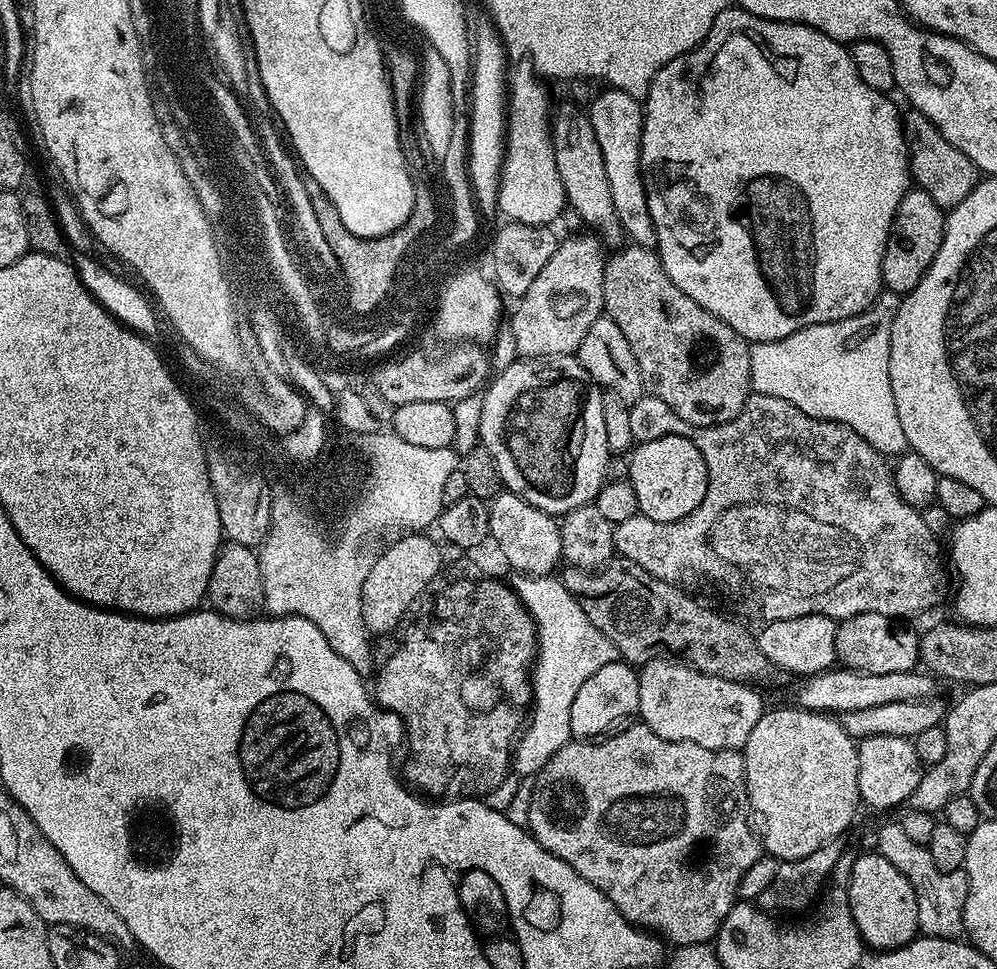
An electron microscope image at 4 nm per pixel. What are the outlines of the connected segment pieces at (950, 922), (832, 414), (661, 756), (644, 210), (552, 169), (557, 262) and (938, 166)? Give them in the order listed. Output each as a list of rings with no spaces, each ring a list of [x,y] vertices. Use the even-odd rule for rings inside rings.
[[[899,822],[881,826],[874,848],[882,858],[886,858],[886,862],[891,862],[897,870],[902,870],[910,886],[914,886],[914,894],[918,898],[919,935],[943,940],[957,939],[964,932],[964,907],[968,893],[968,876],[964,869],[940,872],[938,866],[934,866],[934,858],[930,858],[928,845],[911,841]]]
[[[884,290],[865,312],[856,316],[806,326],[786,338],[753,343],[750,347],[752,392],[782,398],[816,420],[838,422],[854,430],[854,434],[870,442],[870,446],[885,457],[896,458],[909,451],[906,434],[902,434],[902,422],[898,422],[898,406],[894,406],[894,390],[890,386],[890,330],[900,301],[897,293]]]
[[[643,722],[631,724],[630,727],[616,732],[613,736],[605,736],[599,742],[576,740],[550,762],[541,772],[536,773],[536,785],[530,801],[530,814],[527,827],[530,835],[544,847],[547,852],[562,858],[575,872],[582,874],[586,882],[598,886],[610,902],[624,915],[631,924],[645,930],[651,930],[655,935],[663,938],[669,945],[683,946],[686,944],[708,944],[722,926],[726,914],[738,903],[736,896],[740,892],[740,883],[744,875],[759,862],[762,857],[762,844],[750,823],[750,809],[748,806],[748,791],[746,790],[746,766],[744,765],[743,751],[731,748],[730,750],[706,750],[706,746],[694,746],[694,742],[674,742],[666,738],[658,738],[654,730],[647,728]]]
[[[610,86],[602,90],[604,91],[601,93],[599,91],[593,97],[587,113],[591,119],[591,126],[594,127],[598,146],[601,147],[614,210],[618,214],[627,239],[631,243],[642,245],[643,248],[653,249],[656,244],[656,235],[640,168],[641,132],[644,125],[643,105],[632,95],[617,88]]]
[[[524,58],[517,64],[520,65],[513,72],[511,69],[506,80],[506,143],[496,203],[499,215],[504,215],[509,221],[548,226],[566,207],[562,178],[558,178],[552,145],[554,100],[548,97],[549,85],[532,67],[531,60]]]
[[[577,234],[561,239],[550,262],[542,266],[538,278],[524,296],[519,297],[510,329],[524,358],[570,356],[579,348],[586,330],[604,312],[604,262],[606,248],[595,234]]]
[[[915,110],[905,111],[902,123],[904,141],[908,147],[910,176],[915,187],[930,194],[930,198],[934,198],[934,202],[938,202],[940,208],[951,210],[958,206],[958,202],[962,202],[962,198],[966,198],[966,194],[970,194],[970,190],[974,190],[980,183],[980,169],[974,166],[974,162],[970,162],[970,158],[966,158],[966,154],[962,154],[962,150],[950,146],[950,142],[942,138],[938,126],[934,126],[934,122],[926,118],[926,114]]]

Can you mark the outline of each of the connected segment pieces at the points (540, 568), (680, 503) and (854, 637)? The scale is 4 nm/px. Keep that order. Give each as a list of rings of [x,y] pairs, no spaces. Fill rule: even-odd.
[[[501,490],[490,500],[488,505],[490,510],[490,537],[500,547],[503,563],[514,566],[526,576],[547,576],[557,571],[556,563],[562,560],[562,538],[560,537],[560,525],[557,517],[549,512],[538,510],[538,506],[530,506],[518,494]]]
[[[656,436],[637,443],[631,449],[627,479],[634,486],[634,494],[638,494],[640,515],[650,518],[655,524],[665,524],[686,518],[686,514],[699,506],[708,489],[708,467],[694,440],[687,440],[685,436]]]
[[[858,614],[845,620],[839,621],[836,625],[836,659],[845,668],[852,668],[856,672],[865,672],[866,674],[898,674],[899,672],[911,672],[920,664],[920,636],[912,628],[907,628],[907,623],[899,619],[883,616],[882,614]]]

